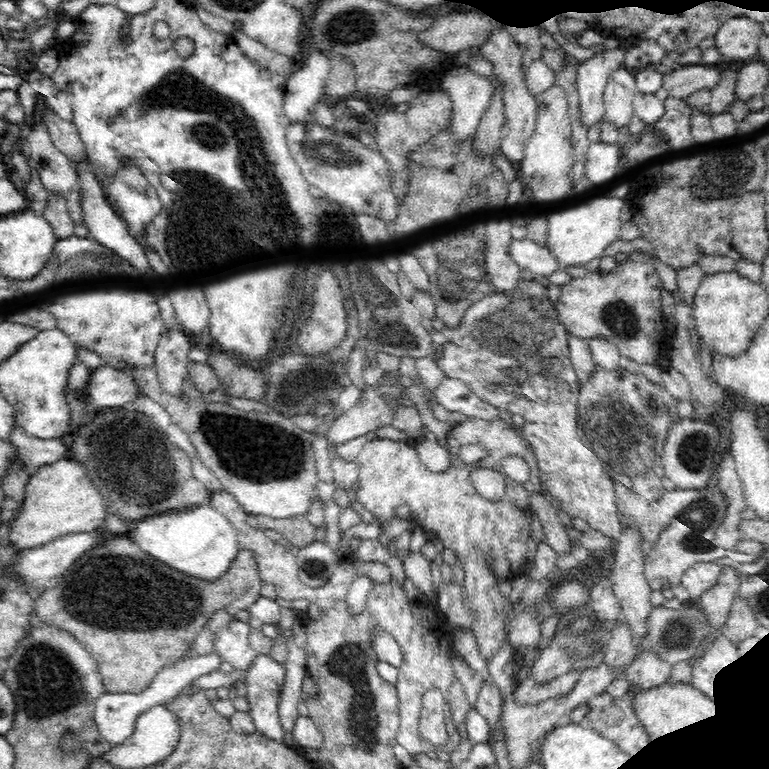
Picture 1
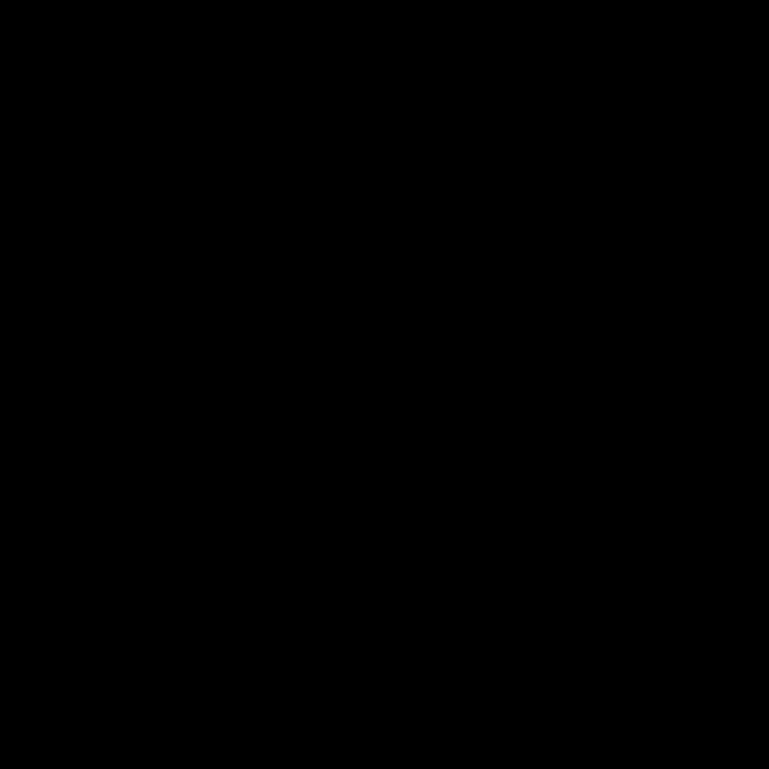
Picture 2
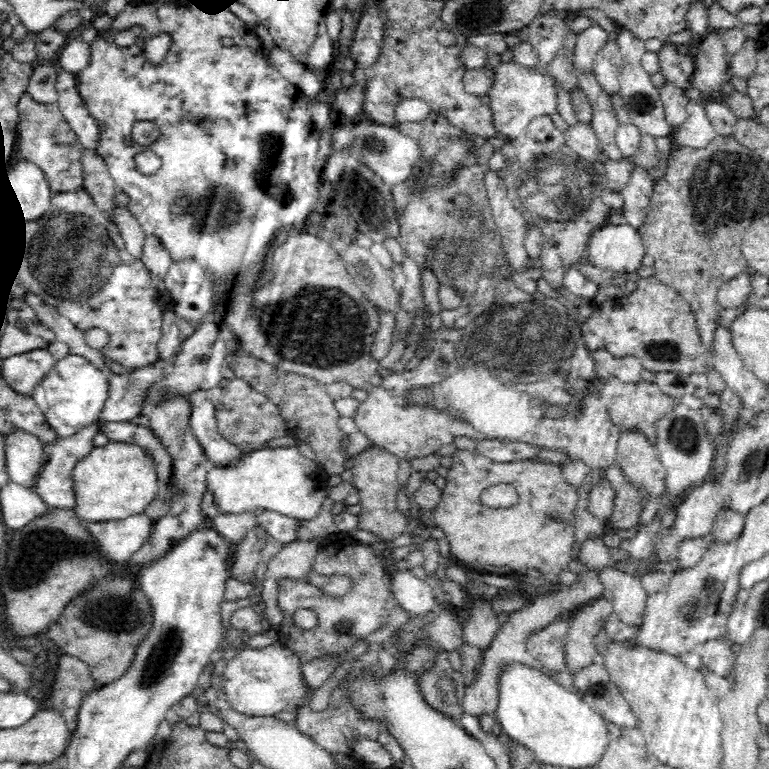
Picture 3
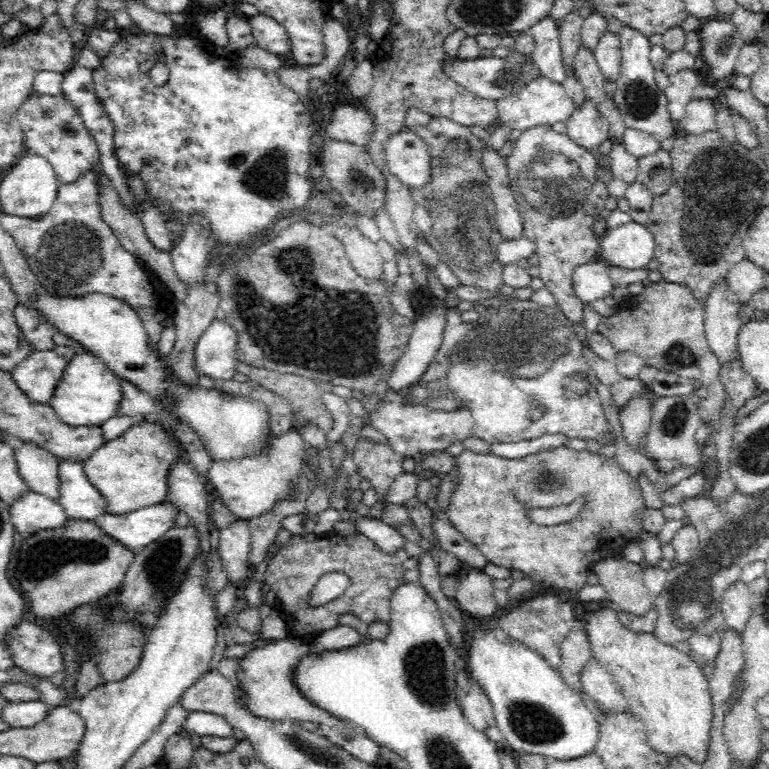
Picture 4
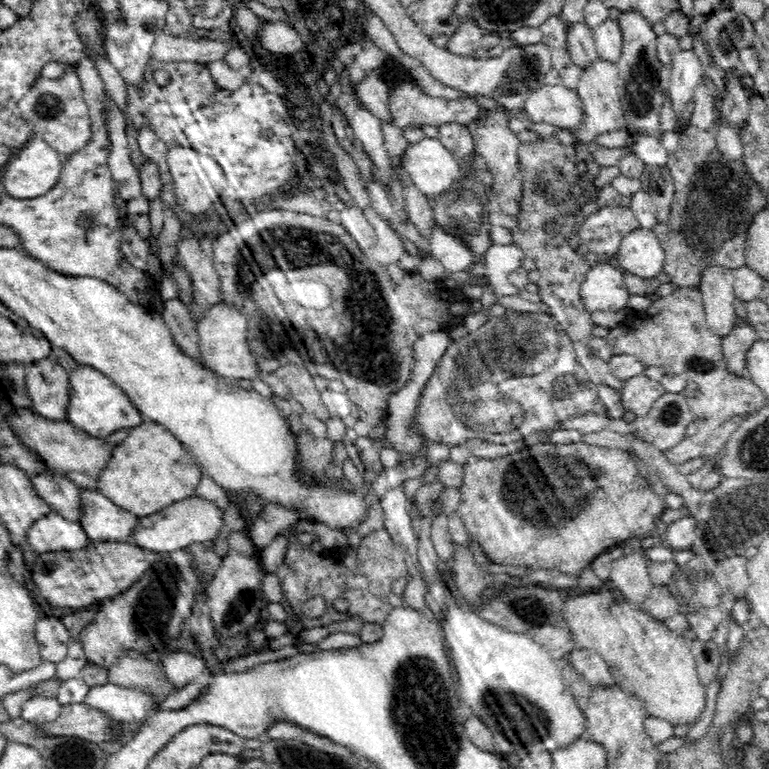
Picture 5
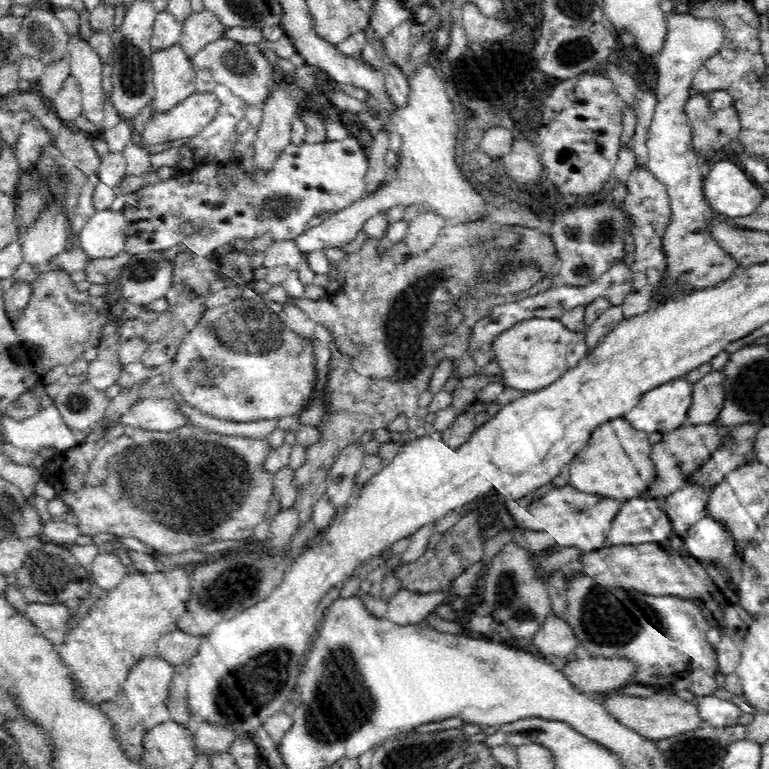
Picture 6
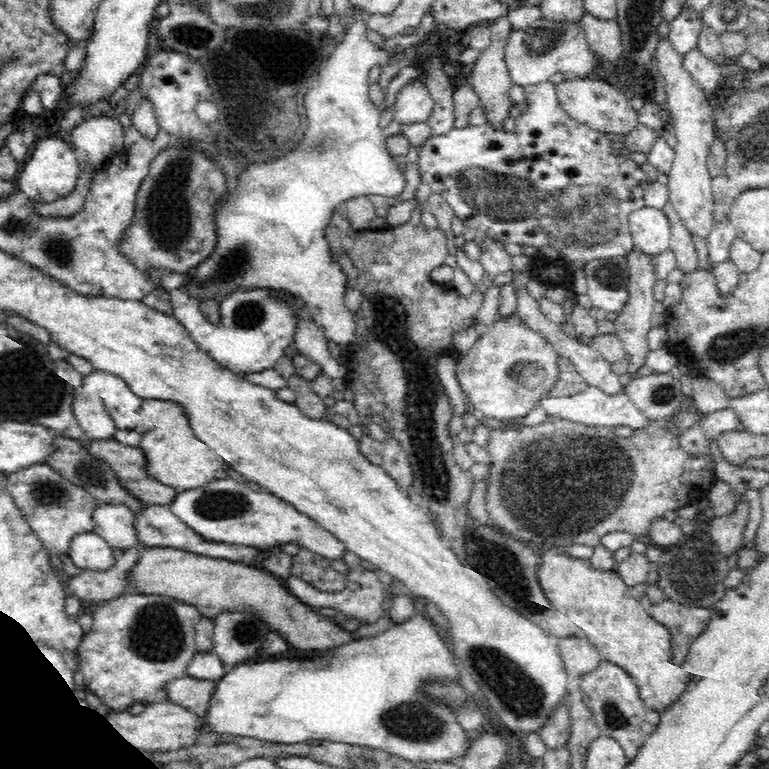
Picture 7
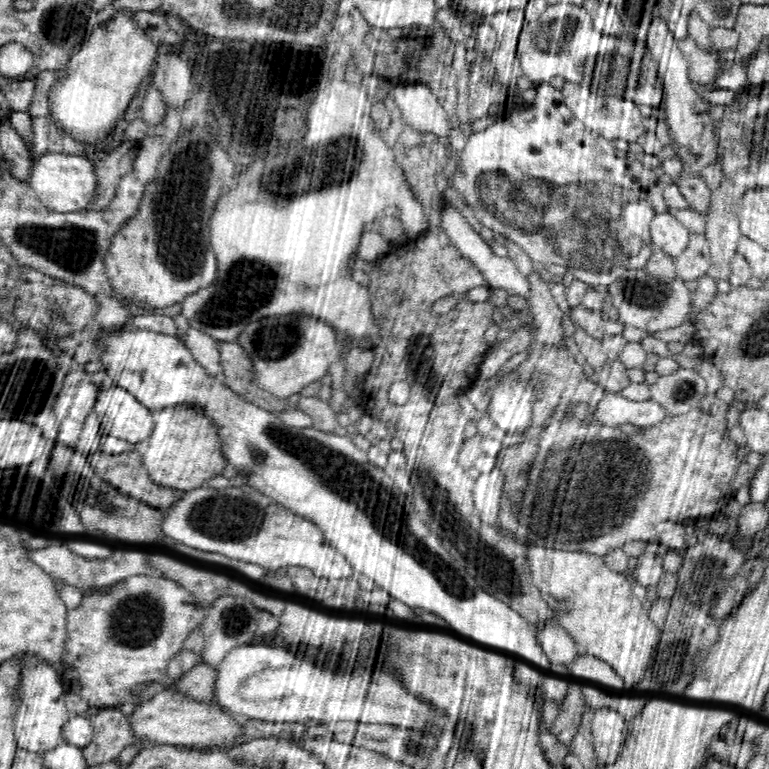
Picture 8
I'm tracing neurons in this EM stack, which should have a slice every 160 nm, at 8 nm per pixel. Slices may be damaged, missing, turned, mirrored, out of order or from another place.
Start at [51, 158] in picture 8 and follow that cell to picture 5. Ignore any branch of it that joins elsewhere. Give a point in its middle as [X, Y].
[36, 169]

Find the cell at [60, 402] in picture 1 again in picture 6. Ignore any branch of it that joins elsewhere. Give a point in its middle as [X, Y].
[664, 408]

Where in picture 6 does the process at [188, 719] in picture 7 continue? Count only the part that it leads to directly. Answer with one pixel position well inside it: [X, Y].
[663, 716]

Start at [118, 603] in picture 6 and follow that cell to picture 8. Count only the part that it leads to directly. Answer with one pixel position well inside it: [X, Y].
[603, 617]

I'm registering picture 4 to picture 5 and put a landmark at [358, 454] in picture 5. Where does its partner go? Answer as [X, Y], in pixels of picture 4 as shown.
[361, 447]

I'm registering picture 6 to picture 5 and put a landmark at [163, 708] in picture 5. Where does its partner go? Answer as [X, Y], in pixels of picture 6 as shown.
[597, 698]

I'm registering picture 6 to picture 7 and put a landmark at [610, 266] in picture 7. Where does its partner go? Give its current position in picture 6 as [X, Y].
[137, 265]

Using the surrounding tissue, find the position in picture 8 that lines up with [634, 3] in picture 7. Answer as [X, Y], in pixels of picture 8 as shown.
[631, 5]

